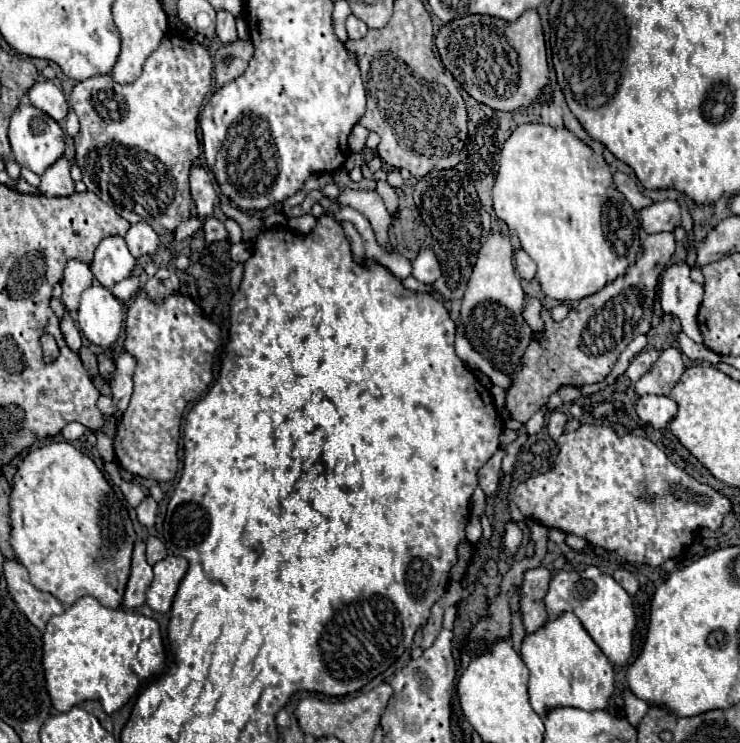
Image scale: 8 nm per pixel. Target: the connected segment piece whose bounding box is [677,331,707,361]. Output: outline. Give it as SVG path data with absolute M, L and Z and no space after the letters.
M679 331L679 337L677 337L677 343L679 343L679 349L687 355L687 357L691 357L691 359L705 359L707 357L707 349L705 347L699 347L699 345L695 345L683 331Z

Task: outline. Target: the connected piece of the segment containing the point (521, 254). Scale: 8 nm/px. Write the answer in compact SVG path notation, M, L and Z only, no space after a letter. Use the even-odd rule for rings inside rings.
M519 249L519 251L515 251L515 269L517 269L517 273L519 273L521 279L531 281L535 277L537 265L533 263L533 259L523 249Z

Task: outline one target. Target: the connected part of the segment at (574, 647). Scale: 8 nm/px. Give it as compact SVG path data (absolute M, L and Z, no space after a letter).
M561 613L535 633L525 635L521 657L531 673L529 699L541 717L555 707L577 707L585 711L607 707L613 693L613 665L583 629L575 613Z

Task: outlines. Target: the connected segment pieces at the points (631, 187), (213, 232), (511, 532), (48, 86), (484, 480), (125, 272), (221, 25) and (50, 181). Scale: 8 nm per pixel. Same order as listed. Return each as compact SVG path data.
M617 171L617 173L615 173L615 185L617 185L617 189L627 197L627 201L629 201L637 211L643 209L643 207L647 207L647 205L651 205L651 199L641 193L641 189L637 187L637 183L635 183L629 175Z
M215 217L203 219L203 229L201 229L201 233L203 233L203 239L205 239L207 243L227 239L227 231L225 231L223 223L221 223L219 219L215 219Z
M509 521L505 525L505 535L503 535L503 545L505 545L505 555L507 557L515 557L517 555L521 539L523 539L521 527L515 521Z
M39 81L29 89L29 99L35 107L51 115L57 123L67 117L67 101L63 91L53 81Z
M497 451L479 471L479 487L485 491L487 497L493 497L499 487L499 473L501 473L501 459L503 453Z
M105 237L95 249L95 257L91 261L91 273L107 289L129 277L133 267L135 259L129 253L123 237Z
M217 11L217 37L221 43L231 43L237 39L235 17L229 11Z
M65 157L47 167L47 171L41 175L39 191L47 197L67 197L75 193L75 183L69 175L69 161Z

